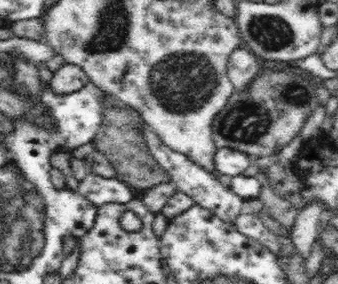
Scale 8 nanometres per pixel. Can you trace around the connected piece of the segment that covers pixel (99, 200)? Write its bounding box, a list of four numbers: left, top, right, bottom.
[77,172,133,208]

